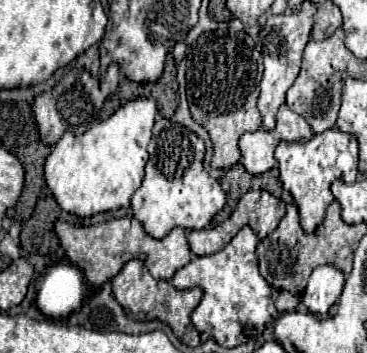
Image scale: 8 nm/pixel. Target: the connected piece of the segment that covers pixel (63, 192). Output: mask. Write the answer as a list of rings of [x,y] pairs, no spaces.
[[[134,98],[110,118],[96,122],[82,136],[66,132],[46,158],[44,178],[62,210],[76,216],[92,216],[106,210],[128,208],[144,178],[148,142],[158,106],[154,98]]]

